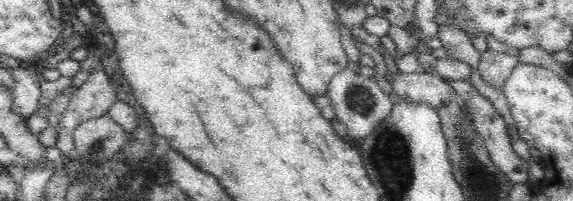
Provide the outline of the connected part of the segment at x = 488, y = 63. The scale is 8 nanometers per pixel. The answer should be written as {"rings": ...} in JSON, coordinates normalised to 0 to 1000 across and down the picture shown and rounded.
{"rings":[[[855,249],[838,284],[834,338],[845,413],[878,463],[881,398],[904,313],[901,284]]]}

